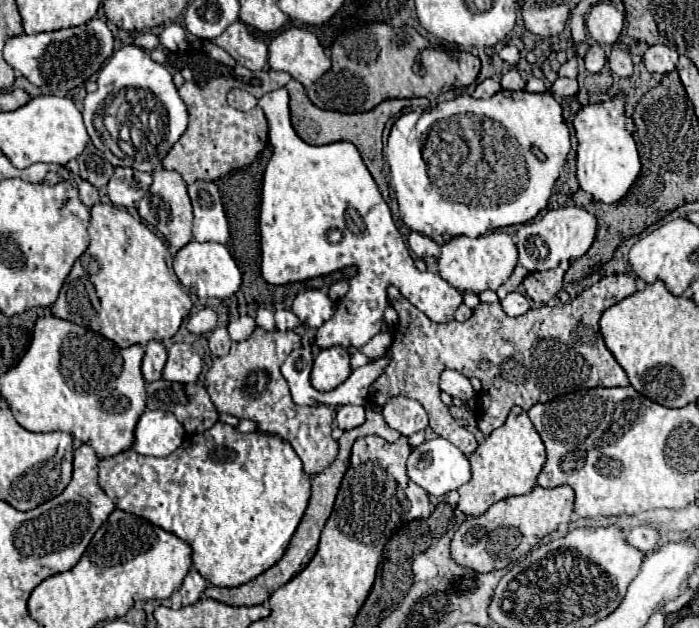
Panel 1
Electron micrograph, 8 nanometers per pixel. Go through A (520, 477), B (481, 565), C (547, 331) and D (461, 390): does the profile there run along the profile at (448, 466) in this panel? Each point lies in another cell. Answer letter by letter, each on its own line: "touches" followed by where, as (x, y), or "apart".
A: touches (470, 473)
B: apart
C: touches (453, 444)
D: apart

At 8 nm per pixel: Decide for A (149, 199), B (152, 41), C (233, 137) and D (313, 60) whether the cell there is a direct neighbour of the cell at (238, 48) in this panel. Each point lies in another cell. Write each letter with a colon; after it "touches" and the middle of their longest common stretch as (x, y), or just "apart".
A: apart
B: apart
C: touches (249, 68)
D: touches (267, 56)

